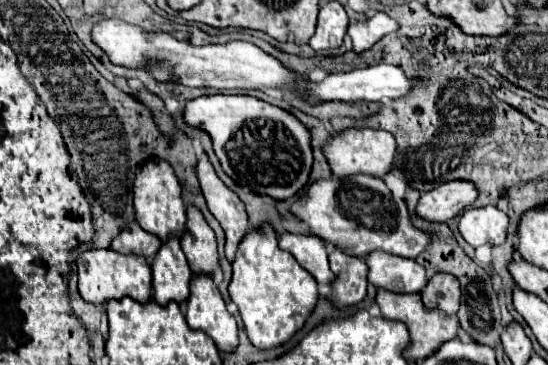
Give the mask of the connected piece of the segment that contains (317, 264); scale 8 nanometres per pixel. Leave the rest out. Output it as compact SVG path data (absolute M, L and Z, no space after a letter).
M284 232L280 236L280 248L290 252L302 268L306 268L318 284L332 284L334 272L328 266L326 242L314 234L290 234Z

